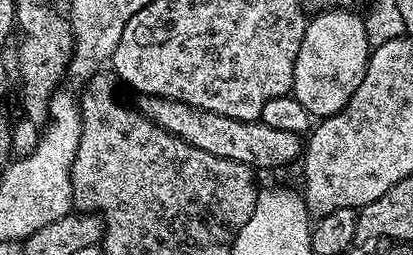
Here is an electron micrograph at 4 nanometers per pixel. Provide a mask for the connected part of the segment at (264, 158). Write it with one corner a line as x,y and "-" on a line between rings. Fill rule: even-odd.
142,94
137,102
138,112
144,114
149,121
155,122
171,134
183,139
200,150
208,151
211,155
243,162
250,168
269,169
283,167
303,151
303,141
300,134
291,131
276,130
259,121
243,121
231,119
230,116
216,115
214,112
203,112
193,104
183,103
182,100
172,100
170,97
157,97

